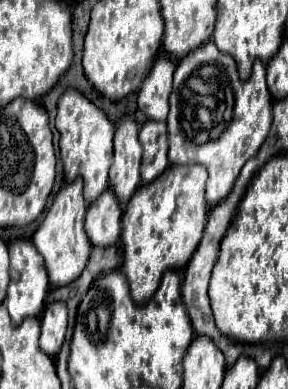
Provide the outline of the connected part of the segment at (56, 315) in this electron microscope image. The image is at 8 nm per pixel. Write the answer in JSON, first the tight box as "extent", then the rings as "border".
{"extent":[39,302,67,358],"border":[[[51,302],[43,316],[41,316],[41,338],[39,338],[39,348],[55,358],[57,352],[61,350],[61,344],[65,340],[67,332],[67,304],[65,302]]]}

